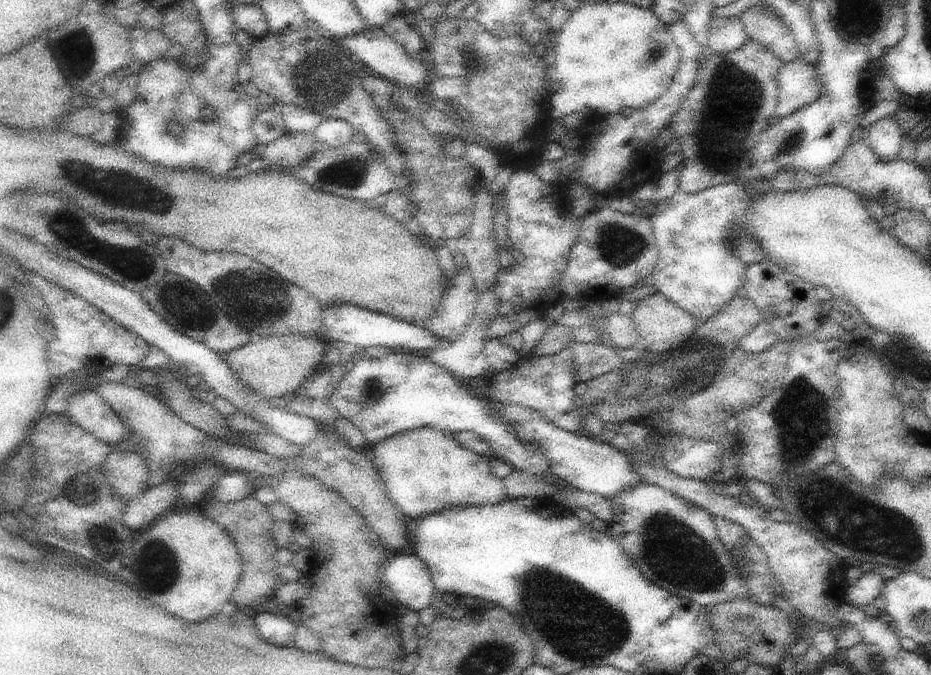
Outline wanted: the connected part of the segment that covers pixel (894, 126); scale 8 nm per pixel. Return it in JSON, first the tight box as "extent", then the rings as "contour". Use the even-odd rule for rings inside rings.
{"extent":[867,115,904,162],"contour":[[[893,115],[875,122],[867,138],[874,154],[878,154],[884,162],[892,162],[892,158],[899,156],[900,144],[904,140],[904,133]]]}

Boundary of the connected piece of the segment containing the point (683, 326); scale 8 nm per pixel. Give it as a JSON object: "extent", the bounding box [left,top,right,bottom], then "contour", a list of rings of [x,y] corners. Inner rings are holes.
{"extent":[631,291,700,355],"contour":[[[658,291],[651,296],[646,296],[644,300],[639,300],[637,303],[638,306],[634,308],[634,312],[631,312],[631,314],[636,320],[643,348],[651,351],[652,355],[673,351],[674,348],[682,346],[686,340],[690,340],[690,336],[694,334],[694,330],[698,328],[700,323],[687,310],[680,308]]]}

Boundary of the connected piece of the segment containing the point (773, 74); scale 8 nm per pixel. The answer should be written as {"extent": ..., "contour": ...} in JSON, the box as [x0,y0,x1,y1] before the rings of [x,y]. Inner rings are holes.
{"extent":[668,39,786,194],"contour":[[[749,39],[742,48],[722,55],[707,52],[707,60],[698,68],[698,78],[694,88],[682,100],[682,106],[672,116],[668,128],[673,130],[672,140],[682,140],[682,172],[679,176],[679,190],[686,194],[696,194],[718,185],[738,181],[752,164],[752,148],[758,134],[767,130],[770,119],[776,114],[780,86],[778,73],[786,62],[782,62],[770,48]]]}

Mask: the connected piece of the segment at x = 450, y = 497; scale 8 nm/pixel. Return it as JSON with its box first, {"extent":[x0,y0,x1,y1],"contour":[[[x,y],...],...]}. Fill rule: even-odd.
{"extent":[368,428,508,520],"contour":[[[418,428],[418,430],[394,435],[374,444],[368,455],[378,470],[378,476],[386,488],[386,494],[406,516],[414,520],[420,520],[432,512],[454,505],[484,506],[484,504],[502,504],[508,499],[504,481],[494,474],[492,456],[480,455],[470,448],[464,448],[450,432],[442,432],[434,428]]]}

